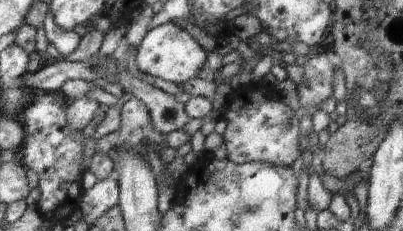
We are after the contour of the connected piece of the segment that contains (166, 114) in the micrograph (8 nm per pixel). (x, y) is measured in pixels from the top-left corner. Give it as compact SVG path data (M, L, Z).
M124 71L118 81L124 87L124 93L132 93L134 98L142 100L151 113L152 129L163 134L184 129L192 118L186 113L184 104L173 95L160 88L134 78L129 71Z

